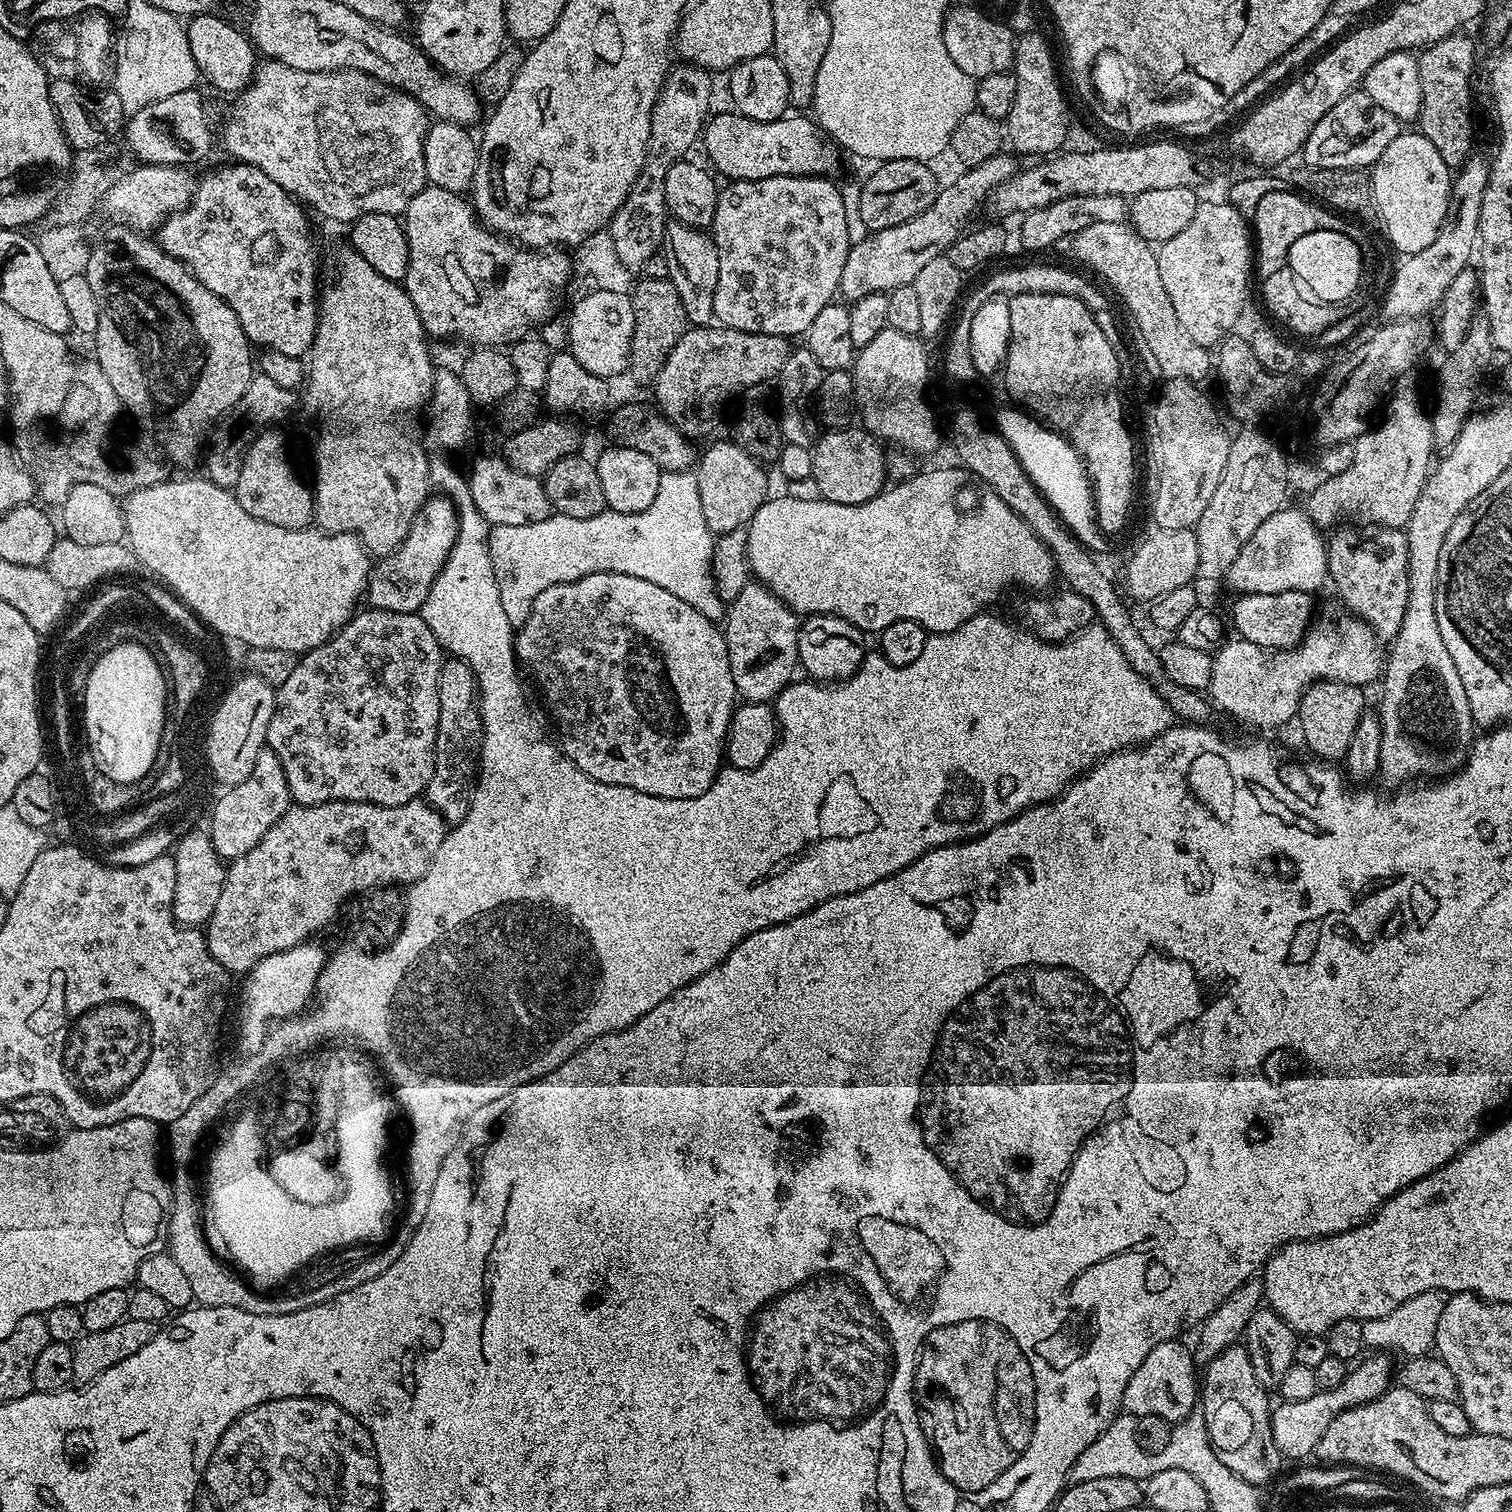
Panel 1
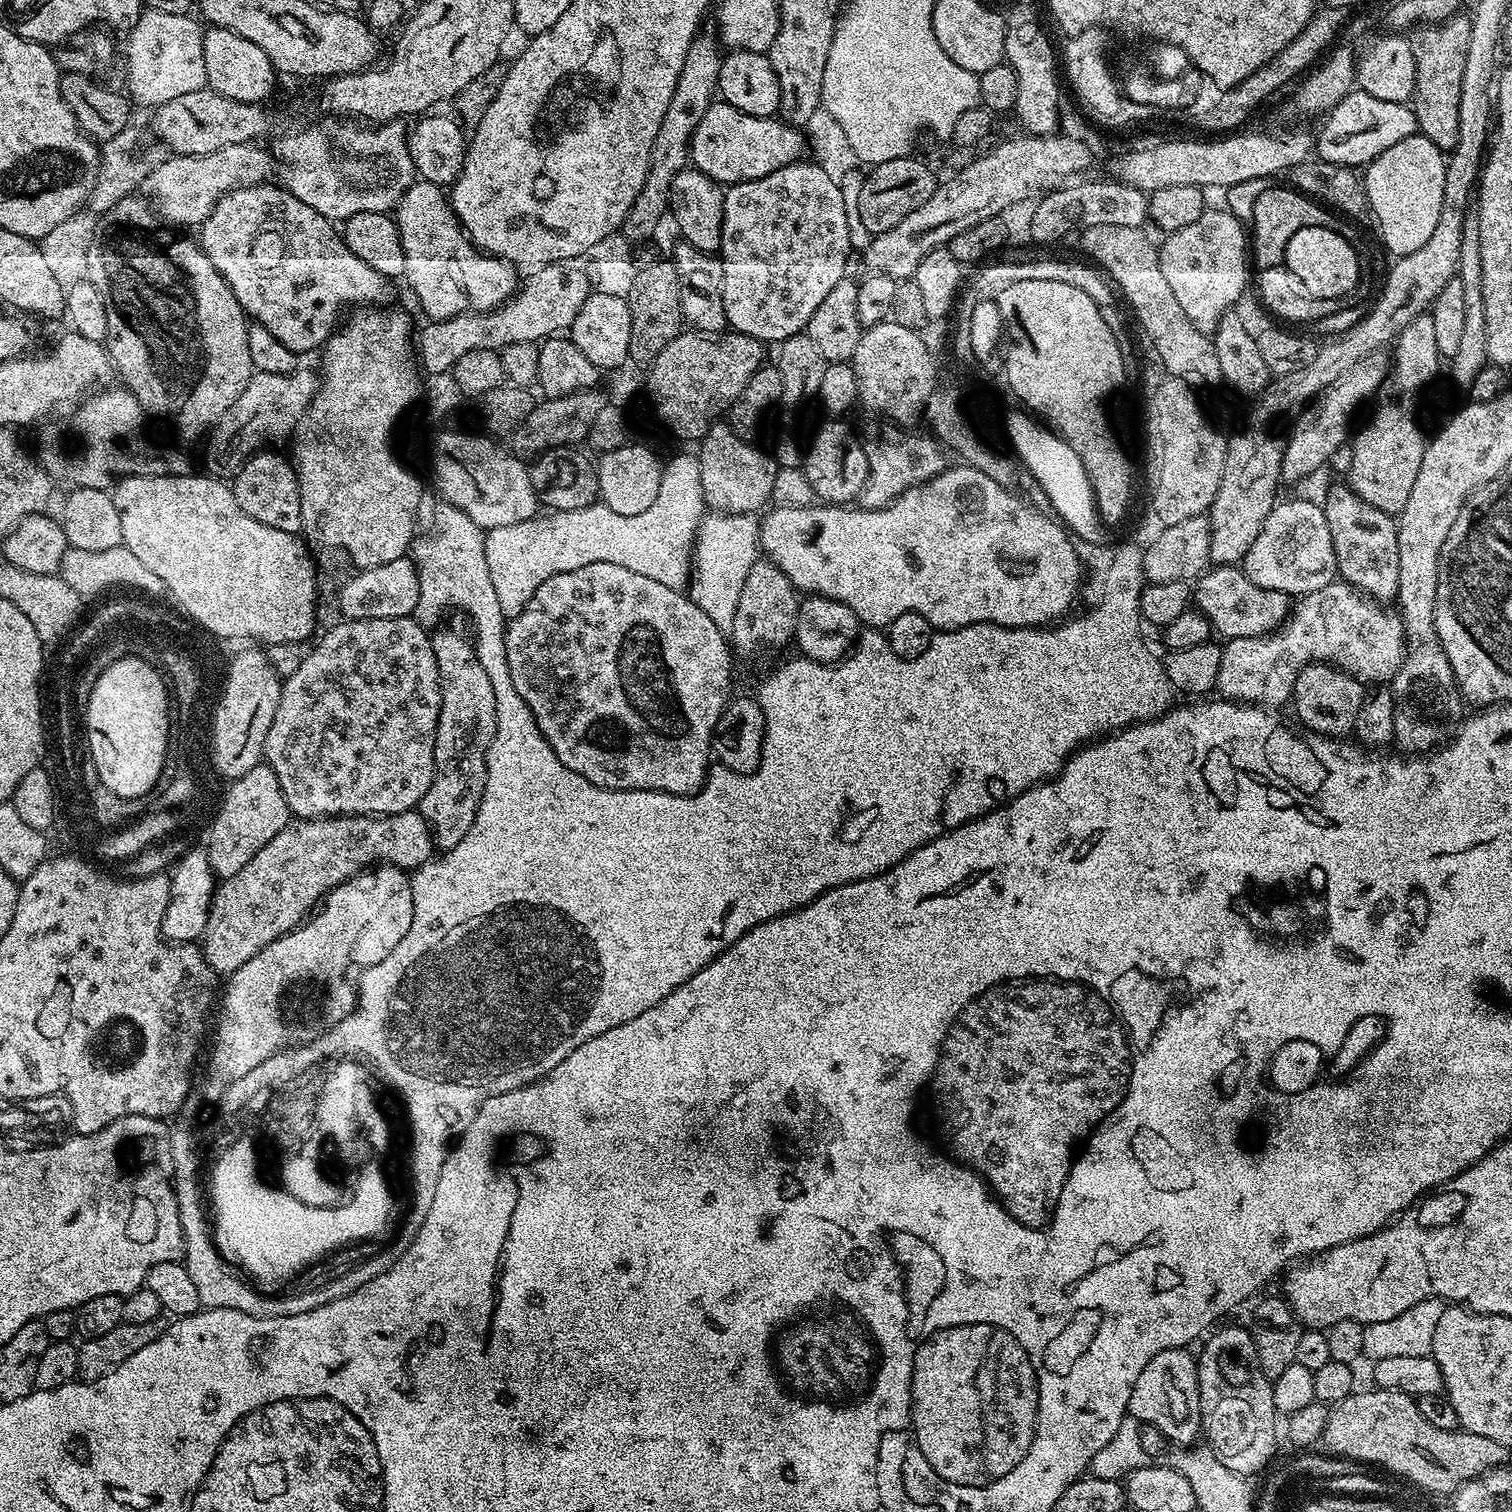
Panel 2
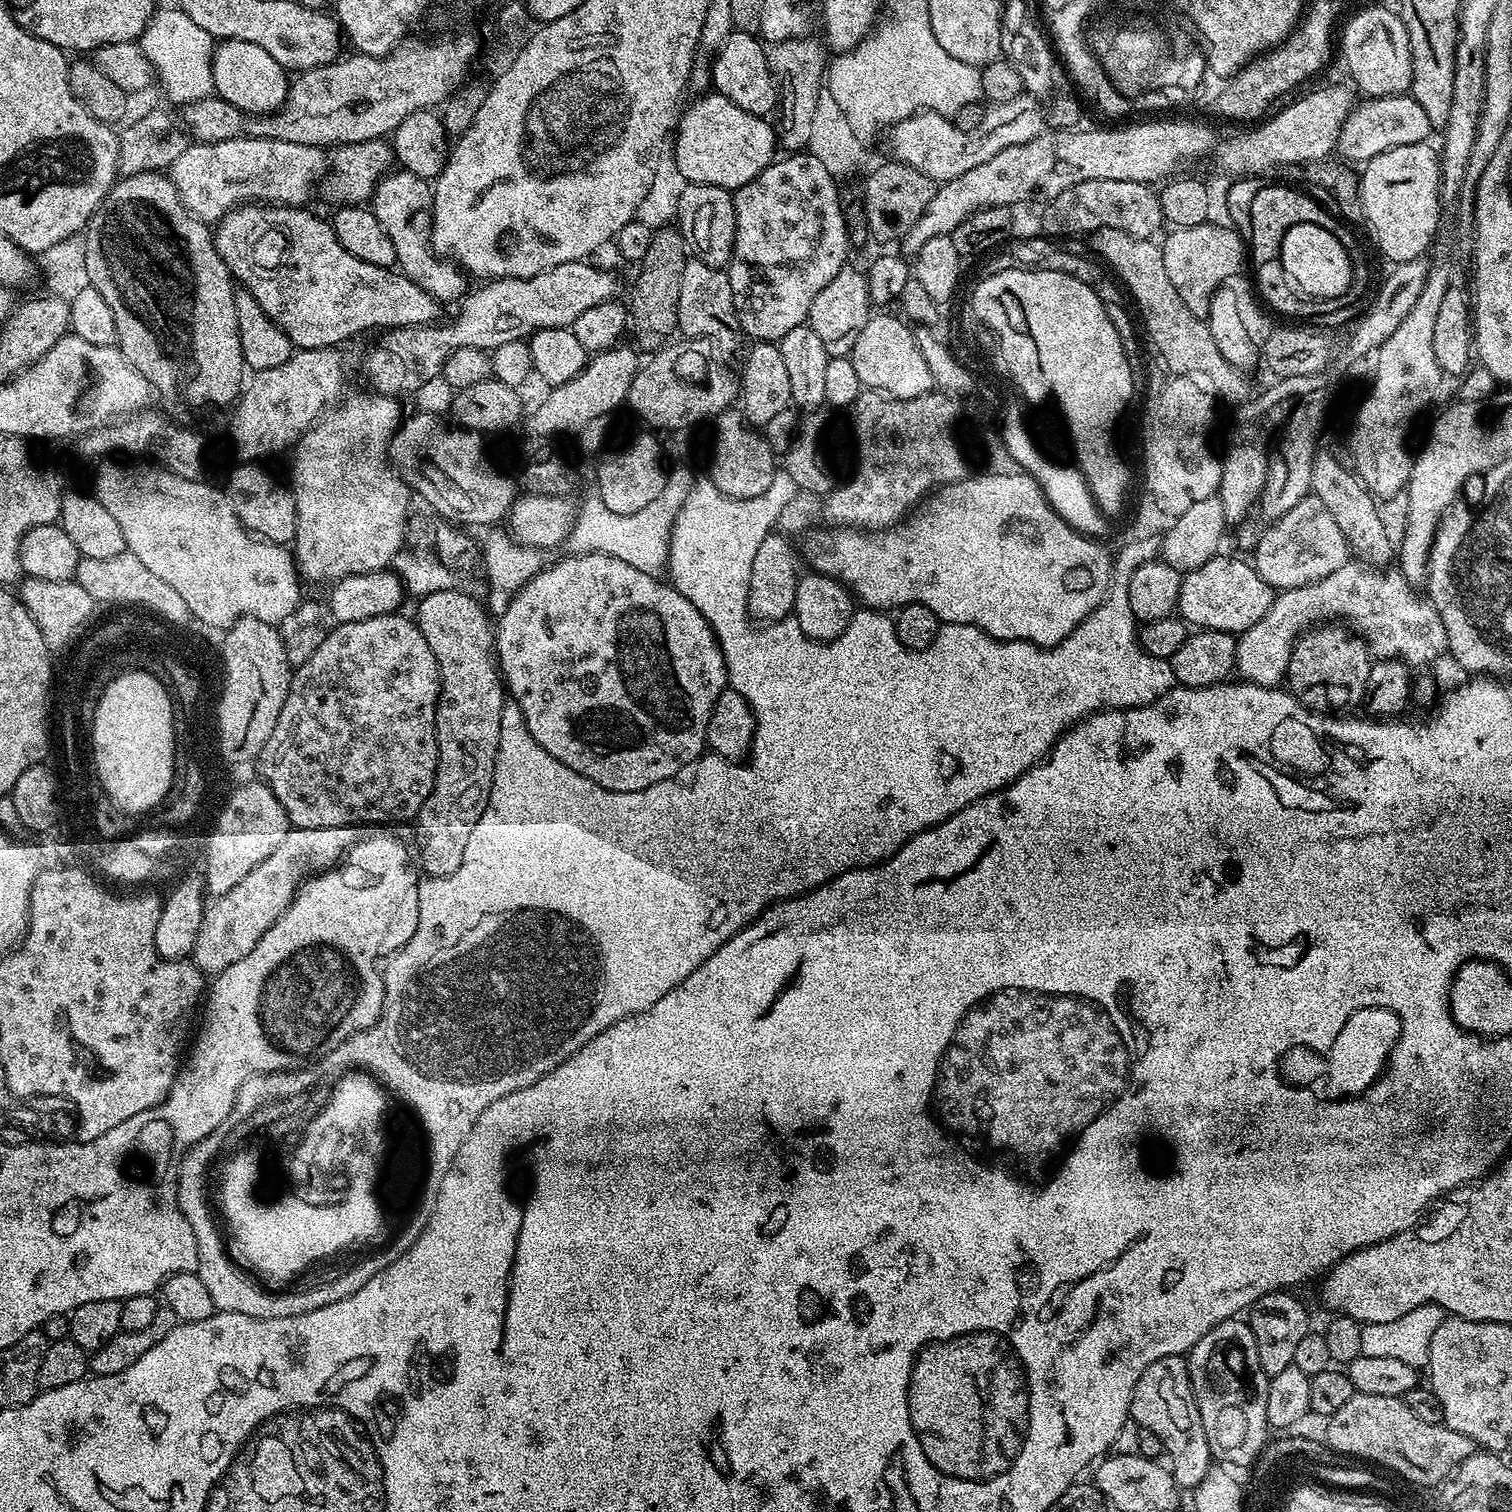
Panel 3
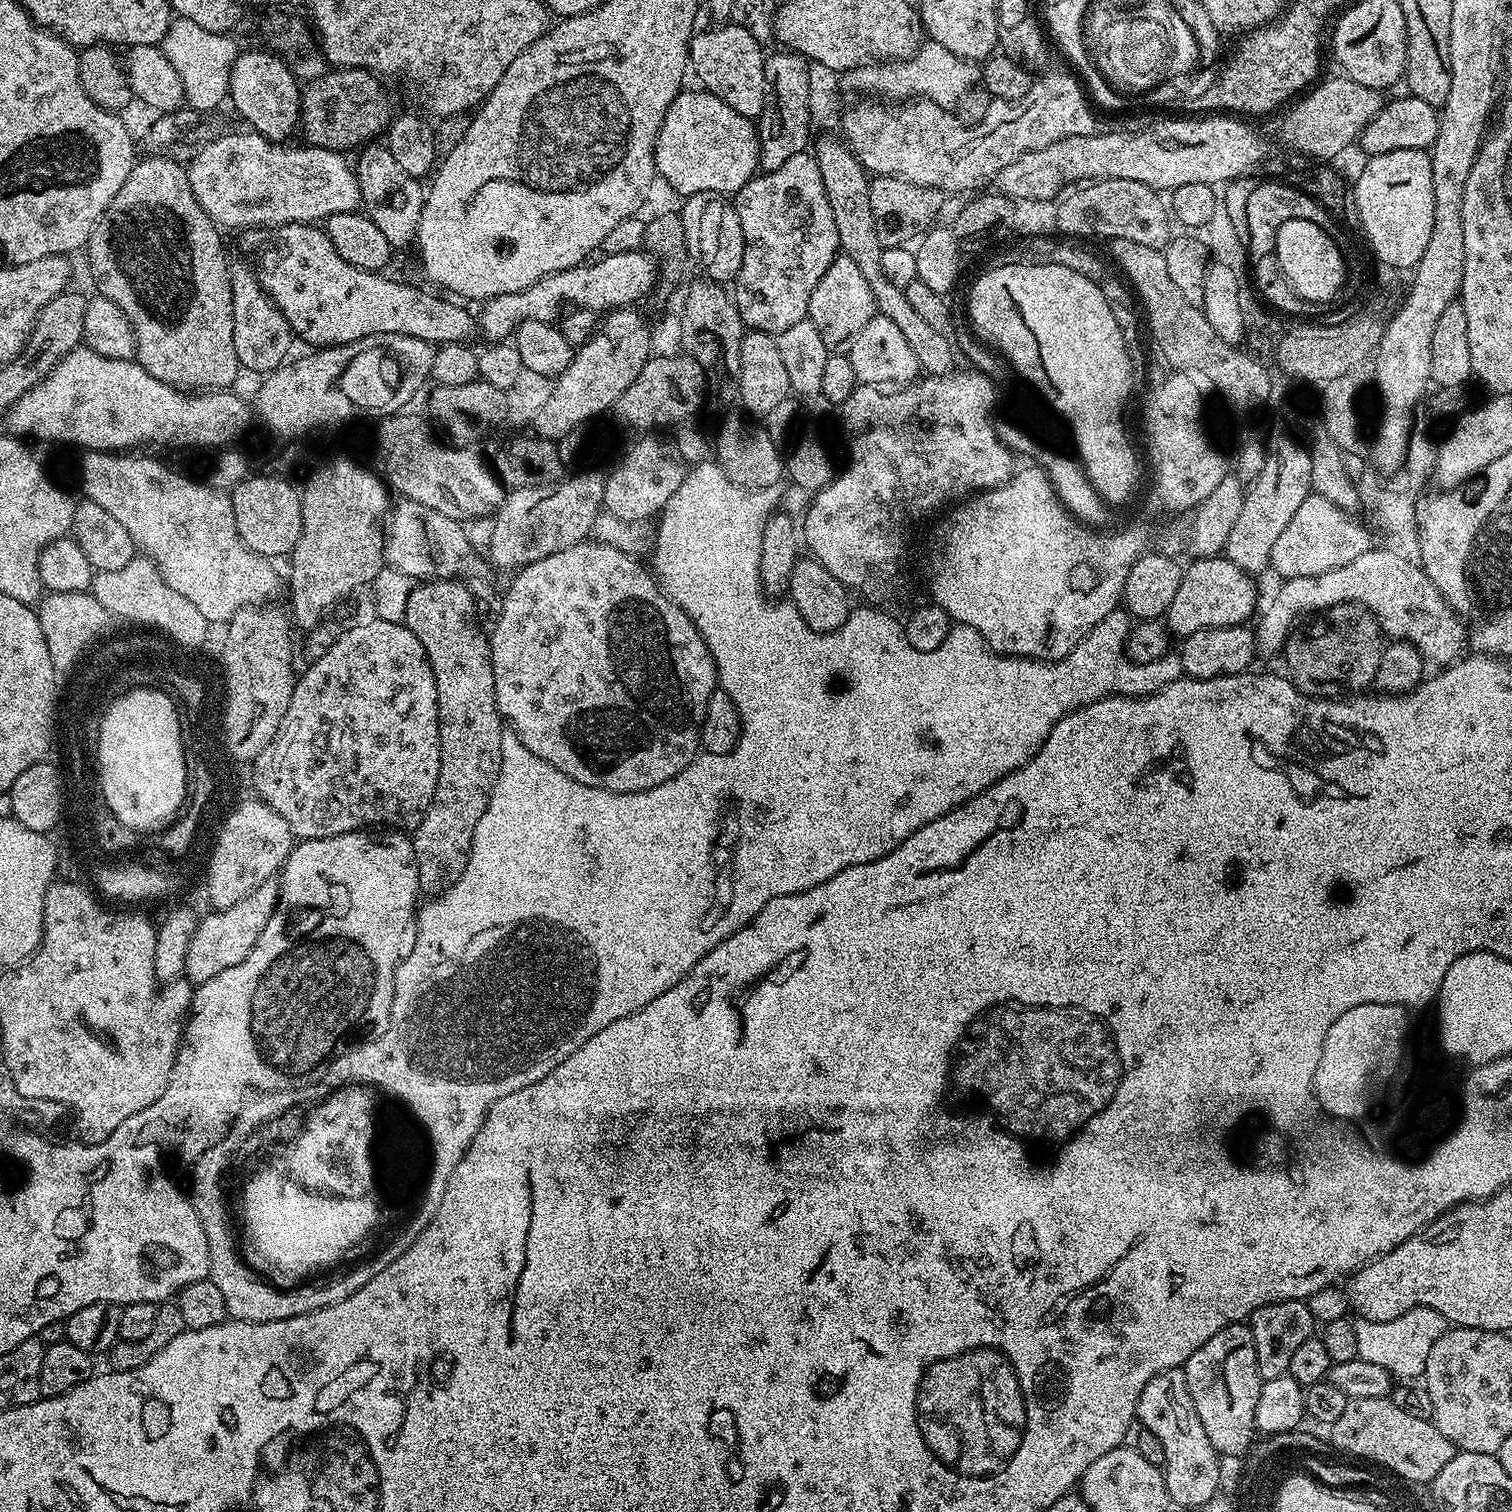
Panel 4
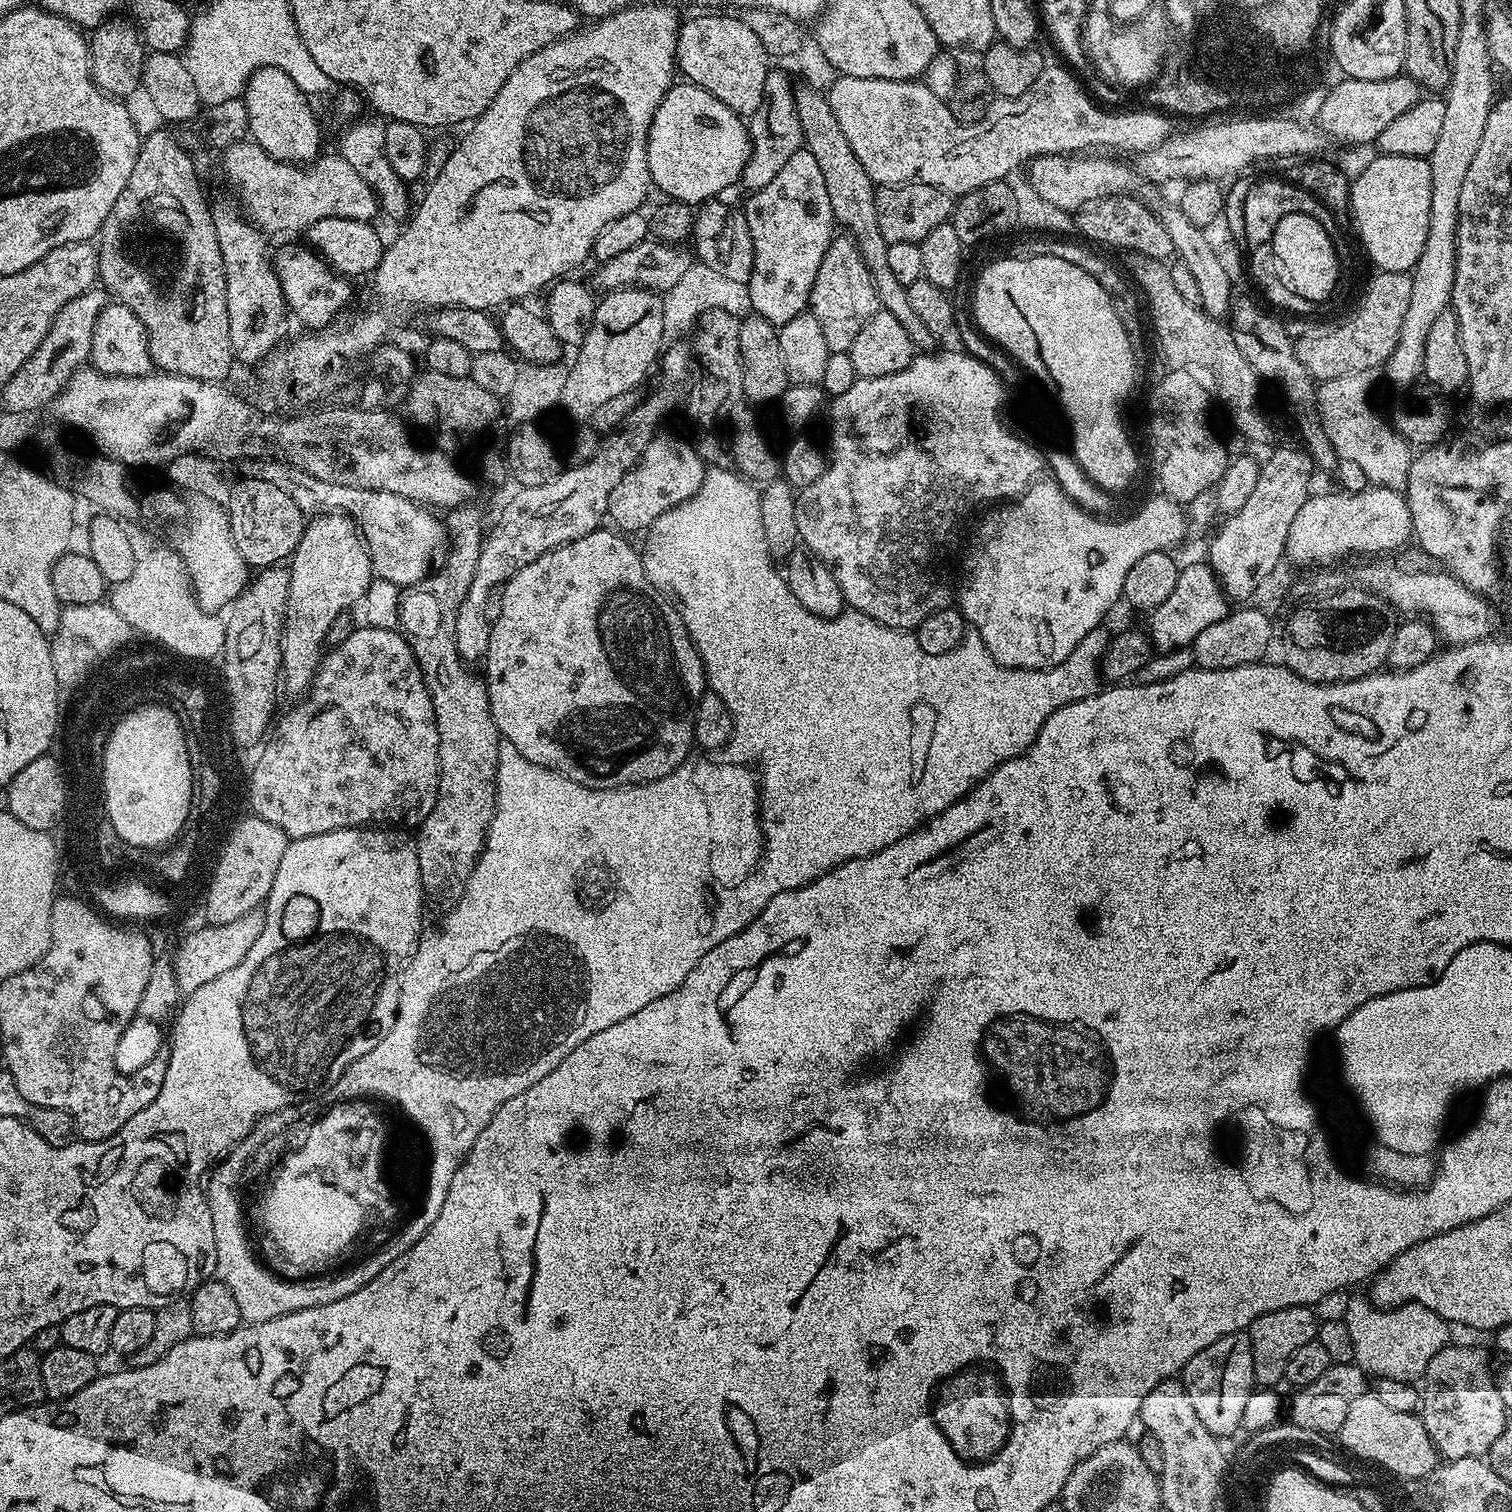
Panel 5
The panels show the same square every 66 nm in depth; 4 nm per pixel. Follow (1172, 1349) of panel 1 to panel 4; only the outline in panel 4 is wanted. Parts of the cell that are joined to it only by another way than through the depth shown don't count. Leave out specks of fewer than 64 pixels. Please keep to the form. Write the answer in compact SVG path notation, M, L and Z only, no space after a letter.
M1183 1367L1162 1370L1158 1374L1154 1374L1154 1378L1150 1378L1150 1382L1146 1382L1146 1386L1138 1398L1136 1420L1140 1428L1145 1428L1150 1430L1150 1434L1155 1434L1166 1449L1163 1473L1169 1501L1175 1507L1177 1504L1180 1508L1192 1508L1192 1510L1199 1510L1203 1504L1210 1502L1215 1494L1215 1487L1218 1485L1222 1457L1219 1452L1214 1450L1214 1446L1210 1446L1210 1437L1207 1436L1206 1429L1202 1427L1202 1418L1198 1418L1194 1398L1190 1398Z

